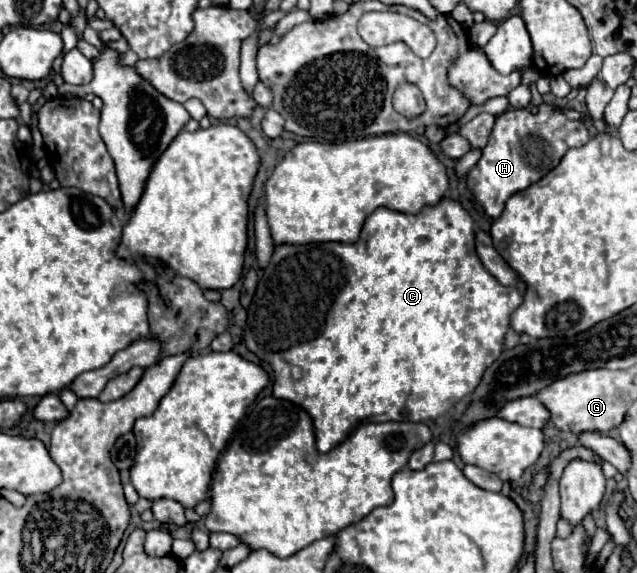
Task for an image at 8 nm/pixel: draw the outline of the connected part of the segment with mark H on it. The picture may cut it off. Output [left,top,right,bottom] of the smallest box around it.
[468,102,590,218]

